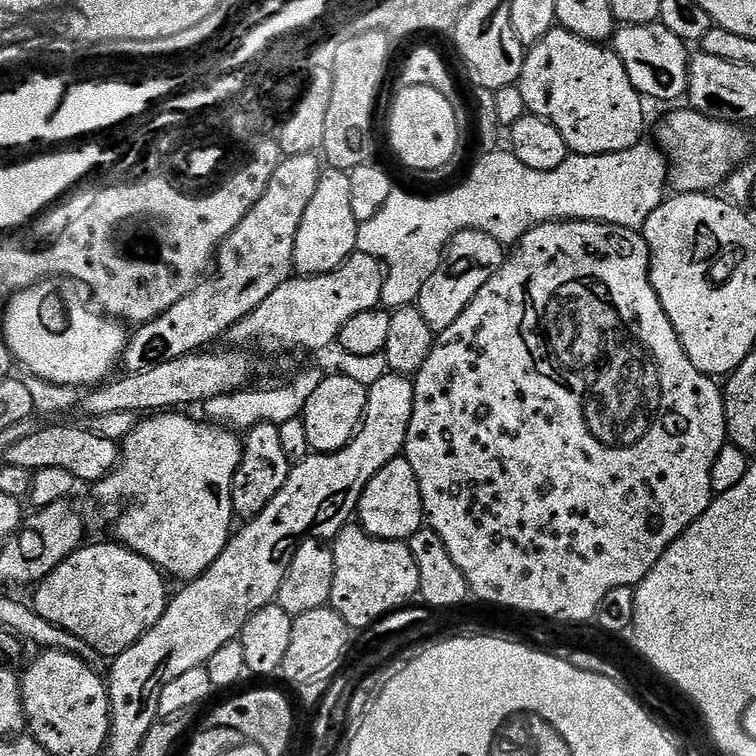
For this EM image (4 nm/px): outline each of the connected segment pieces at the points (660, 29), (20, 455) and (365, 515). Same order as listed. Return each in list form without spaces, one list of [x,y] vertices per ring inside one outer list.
[[[625,24],[617,27],[610,47],[622,66],[626,66],[626,74],[630,74],[630,82],[639,90],[641,97],[649,101],[676,100],[687,93],[690,48],[678,38],[678,34],[670,34],[664,24]]]
[[[68,424],[62,425],[61,428],[37,427],[26,438],[22,438],[22,442],[10,446],[6,457],[7,463],[22,466],[22,470],[30,470],[32,473],[38,470],[50,470],[50,466],[58,466],[62,470],[70,470],[70,474],[74,474],[78,482],[102,481],[119,464],[120,448],[117,441],[102,438],[98,433],[84,428],[71,428]]]
[[[397,458],[386,462],[386,466],[382,466],[382,470],[378,470],[378,474],[374,474],[374,478],[370,478],[366,490],[362,490],[358,523],[365,532],[369,532],[374,538],[405,542],[418,529],[425,527],[422,490],[418,490],[418,478],[414,478],[414,470],[410,467],[408,460]]]

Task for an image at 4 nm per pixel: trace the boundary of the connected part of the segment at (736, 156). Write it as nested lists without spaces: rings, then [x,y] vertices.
[[[684,106],[681,112],[672,112],[660,124],[656,134],[659,147],[666,155],[668,162],[668,184],[673,193],[706,192],[711,193],[719,189],[728,175],[745,163],[748,156],[748,140],[744,137],[745,129],[740,126],[727,124],[724,120],[706,118],[702,114],[693,112],[691,107]]]

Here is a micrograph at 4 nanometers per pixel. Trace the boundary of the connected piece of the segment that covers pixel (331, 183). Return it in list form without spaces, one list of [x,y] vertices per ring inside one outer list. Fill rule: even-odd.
[[[337,168],[321,171],[318,188],[302,222],[298,225],[298,238],[294,238],[293,269],[300,276],[321,276],[338,270],[357,251],[358,225],[354,210],[350,207],[350,178],[348,173]]]

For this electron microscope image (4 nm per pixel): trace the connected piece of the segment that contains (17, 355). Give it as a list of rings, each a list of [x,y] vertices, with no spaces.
[[[55,283],[32,284],[12,293],[4,312],[2,339],[12,351],[15,363],[29,368],[27,371],[39,380],[77,390],[100,386],[121,363],[129,333],[123,323],[113,322],[99,311],[91,312],[76,300],[67,300],[52,284]]]

